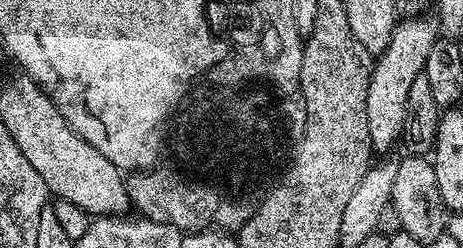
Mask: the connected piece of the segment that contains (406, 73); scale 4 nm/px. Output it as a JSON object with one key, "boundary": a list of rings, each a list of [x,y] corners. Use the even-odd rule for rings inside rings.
{"boundary":[[[416,17],[396,22],[393,37],[389,45],[374,60],[369,81],[369,93],[365,97],[365,117],[369,125],[369,141],[376,152],[387,151],[400,142],[405,121],[405,97],[409,97],[409,88],[419,75],[424,74],[429,51],[433,49],[436,40],[440,38],[439,24],[431,17]]]}

